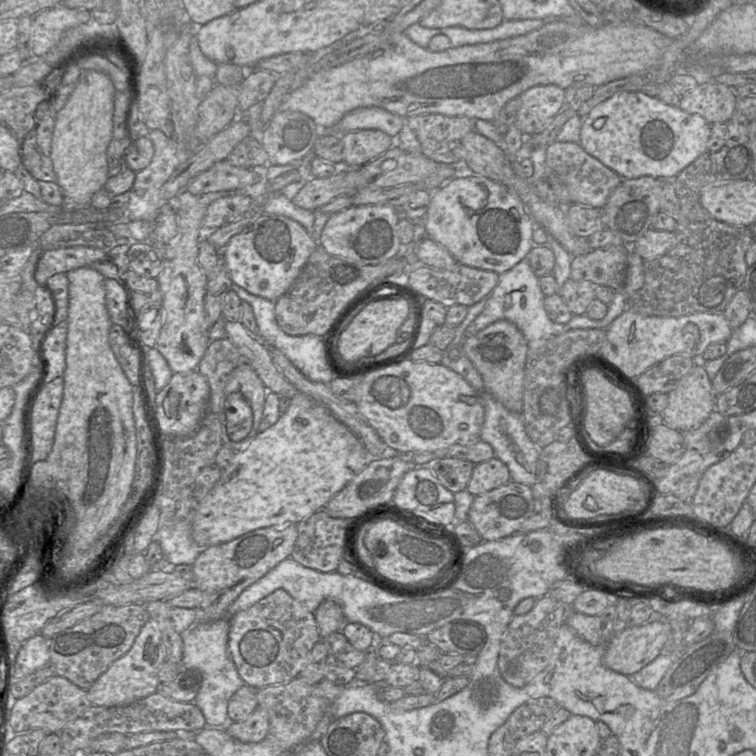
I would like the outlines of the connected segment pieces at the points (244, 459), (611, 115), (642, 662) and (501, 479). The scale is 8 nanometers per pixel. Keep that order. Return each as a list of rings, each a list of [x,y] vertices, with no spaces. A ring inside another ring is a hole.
[[[298,392],[278,421],[258,433],[245,450],[236,451],[231,463],[221,469],[220,479],[194,511],[192,539],[200,547],[208,548],[258,528],[297,524],[322,509],[372,460],[374,457],[346,425],[326,407]]]
[[[640,91],[620,92],[593,108],[584,118],[579,144],[589,155],[598,159],[623,179],[642,176],[674,178],[698,156],[706,152],[710,125],[700,115],[666,105],[657,97],[649,97]],[[597,119],[604,120],[604,125],[600,129],[594,128]]]
[[[666,620],[626,627],[607,644],[603,664],[615,672],[631,676],[665,651],[670,635],[671,626]]]
[[[498,458],[477,463],[466,490],[477,496],[489,492],[511,481],[508,467]]]

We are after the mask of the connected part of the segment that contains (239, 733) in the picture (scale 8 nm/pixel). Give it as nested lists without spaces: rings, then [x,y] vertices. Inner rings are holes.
[[[257,708],[243,721],[229,721],[225,731],[231,737],[244,743],[257,743],[269,734],[269,717],[267,712]]]

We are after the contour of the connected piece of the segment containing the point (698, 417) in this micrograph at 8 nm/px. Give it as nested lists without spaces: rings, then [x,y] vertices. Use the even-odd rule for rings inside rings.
[[[695,364],[668,393],[668,405],[661,412],[664,424],[680,432],[693,430],[715,410],[712,383],[701,364]]]

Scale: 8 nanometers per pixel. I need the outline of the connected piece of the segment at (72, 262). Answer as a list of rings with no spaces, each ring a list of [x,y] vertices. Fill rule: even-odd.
[[[78,246],[45,251],[38,259],[34,279],[38,285],[45,286],[55,274],[68,273],[81,267],[90,268],[91,261],[108,261],[112,264],[107,252],[100,248]]]

